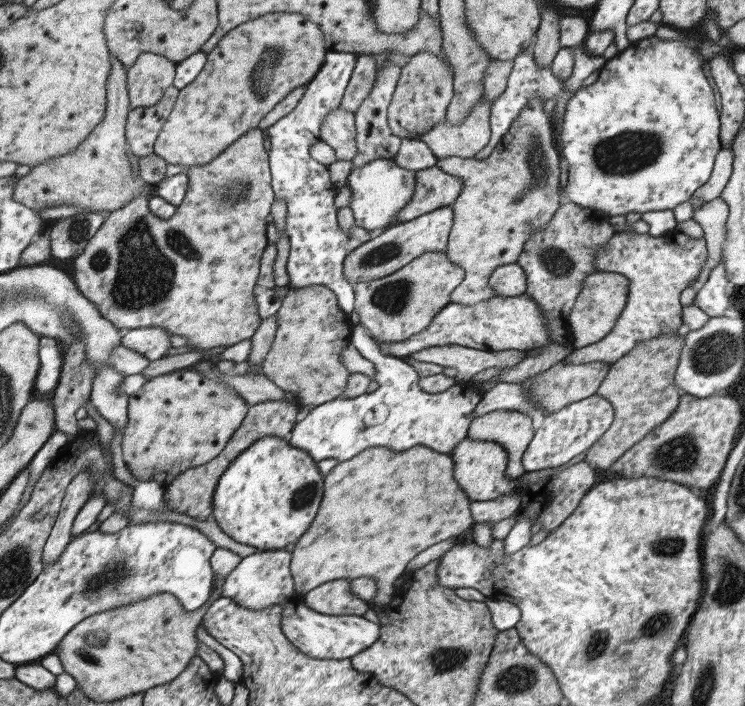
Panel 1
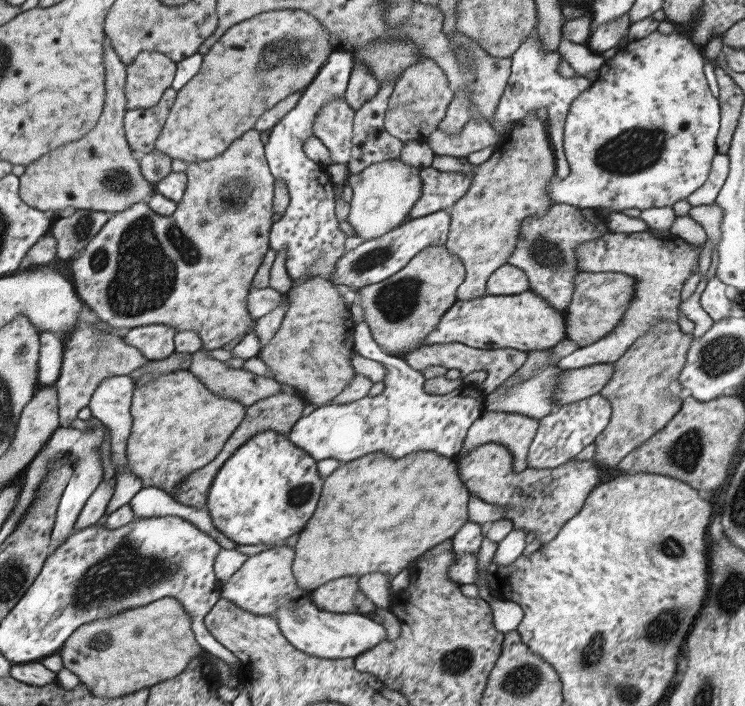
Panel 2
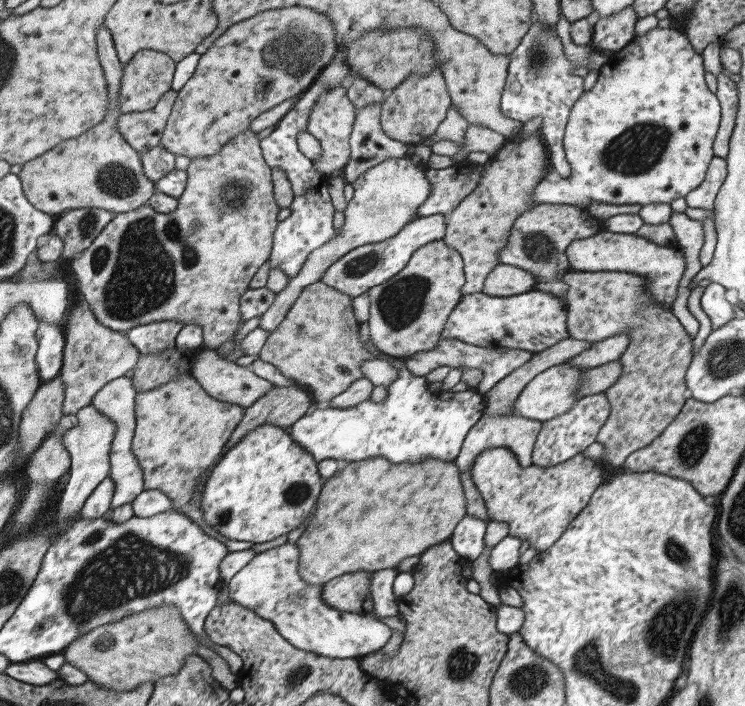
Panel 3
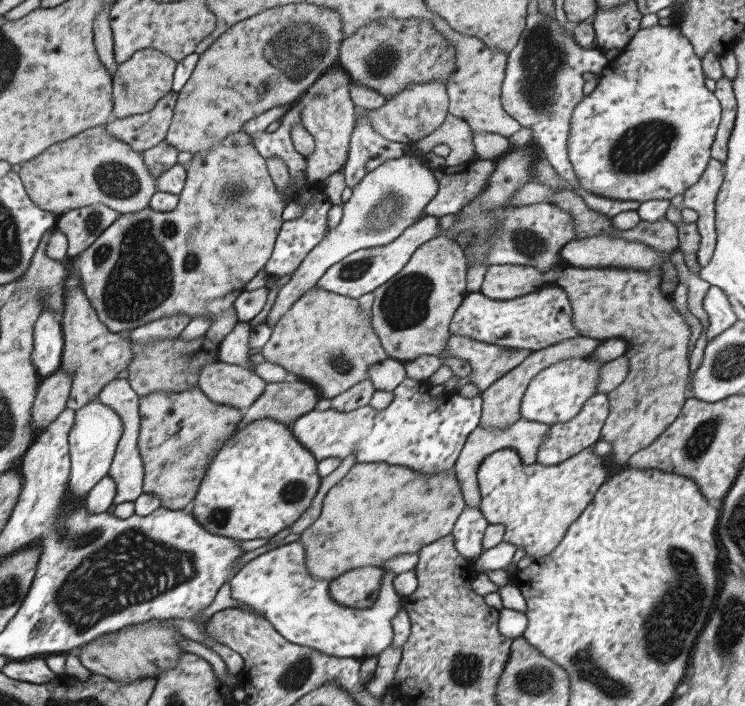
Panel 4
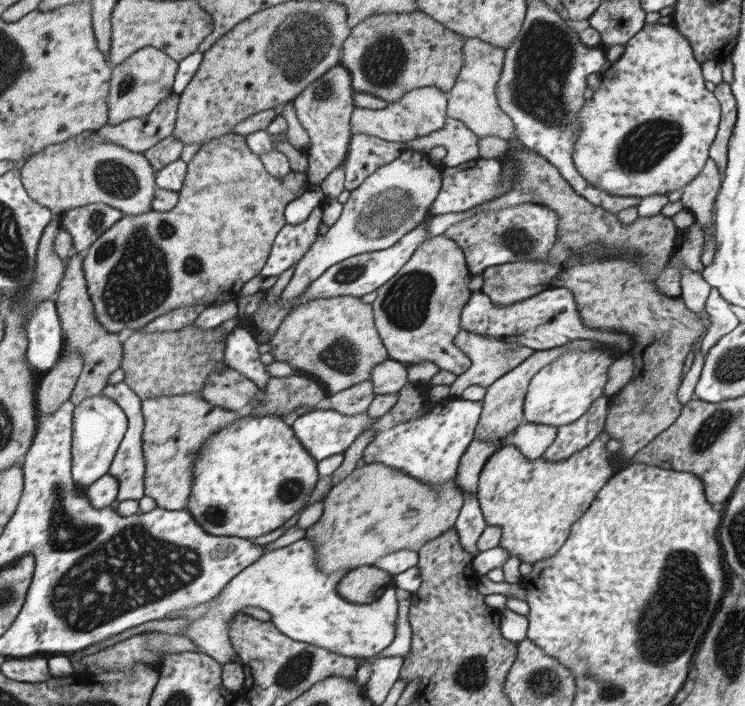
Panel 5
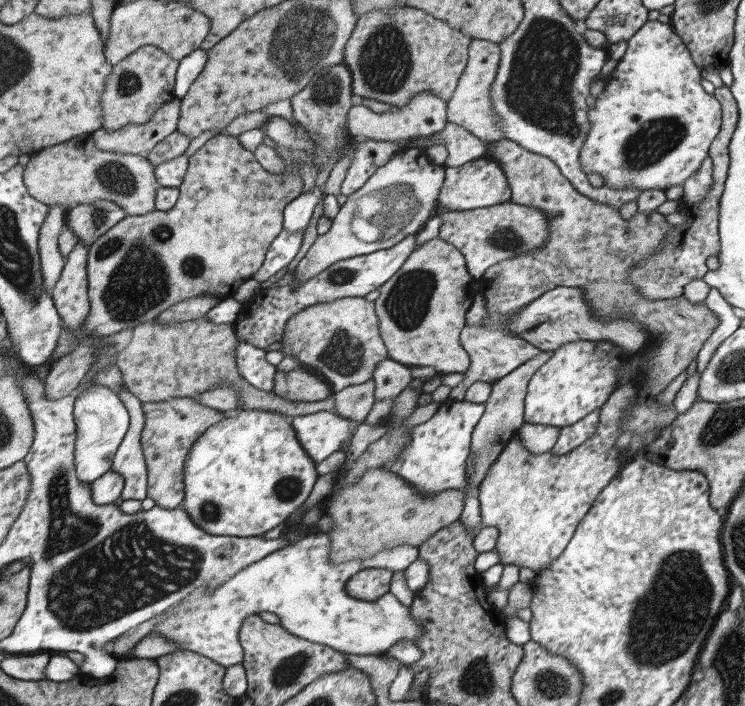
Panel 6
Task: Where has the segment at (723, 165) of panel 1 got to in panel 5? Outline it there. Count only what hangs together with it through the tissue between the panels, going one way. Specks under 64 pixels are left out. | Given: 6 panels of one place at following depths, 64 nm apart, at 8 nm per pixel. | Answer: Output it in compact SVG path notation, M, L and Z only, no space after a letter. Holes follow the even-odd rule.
M707 158L699 176L695 176L695 180L691 180L691 184L687 184L681 194L683 208L695 214L695 224L701 226L701 230L705 232L705 248L701 254L703 266L709 266L715 256L715 234L709 234L709 232L711 232L715 196L719 194L721 182L723 182L723 176L719 174L715 160Z

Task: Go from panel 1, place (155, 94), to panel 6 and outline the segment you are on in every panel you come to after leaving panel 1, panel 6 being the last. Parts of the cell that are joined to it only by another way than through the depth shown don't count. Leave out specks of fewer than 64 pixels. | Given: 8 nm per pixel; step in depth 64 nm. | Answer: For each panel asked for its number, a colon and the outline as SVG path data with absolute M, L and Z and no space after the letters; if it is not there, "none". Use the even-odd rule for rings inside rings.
2: M139 52L131 64L127 64L127 80L125 80L125 100L127 100L127 110L137 110L137 108L153 108L163 92L171 88L173 78L175 78L177 64L169 60L167 56L159 52Z
3: M143 50L137 52L125 66L123 66L123 76L121 76L121 86L119 86L119 100L121 100L121 114L129 112L147 112L151 110L159 98L171 90L175 74L175 60L171 60L167 54L153 52L153 50Z
4: M143 48L139 52L135 52L127 62L119 64L115 70L113 80L113 92L111 92L111 100L113 100L113 112L111 116L115 120L125 118L125 116L137 116L137 114L145 114L151 112L151 108L155 108L155 104L171 92L171 84L173 84L173 72L175 72L177 62L173 58L169 58L167 54L153 50L153 48Z
5: M141 48L133 52L127 60L113 66L109 78L109 96L107 96L107 124L123 124L131 118L149 116L151 110L173 94L173 82L179 62L169 58L165 52L157 48Z
6: M141 46L125 60L115 64L105 80L105 90L99 100L99 106L103 110L101 128L113 132L123 128L125 124L145 124L157 108L175 98L173 88L177 66L179 62L157 46Z

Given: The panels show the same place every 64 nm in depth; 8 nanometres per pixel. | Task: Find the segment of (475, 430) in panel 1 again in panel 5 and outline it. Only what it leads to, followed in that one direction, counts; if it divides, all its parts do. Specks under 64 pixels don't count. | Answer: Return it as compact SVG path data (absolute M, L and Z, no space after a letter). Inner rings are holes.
M521 422L513 432L501 438L499 446L515 446L527 460L537 460L545 448L555 440L557 428L545 424L527 424ZM473 436L471 444L463 452L459 466L457 466L457 484L459 484L461 492L469 492L469 496L477 496L481 468L493 452L495 452L493 444L489 444L485 440L477 440Z

